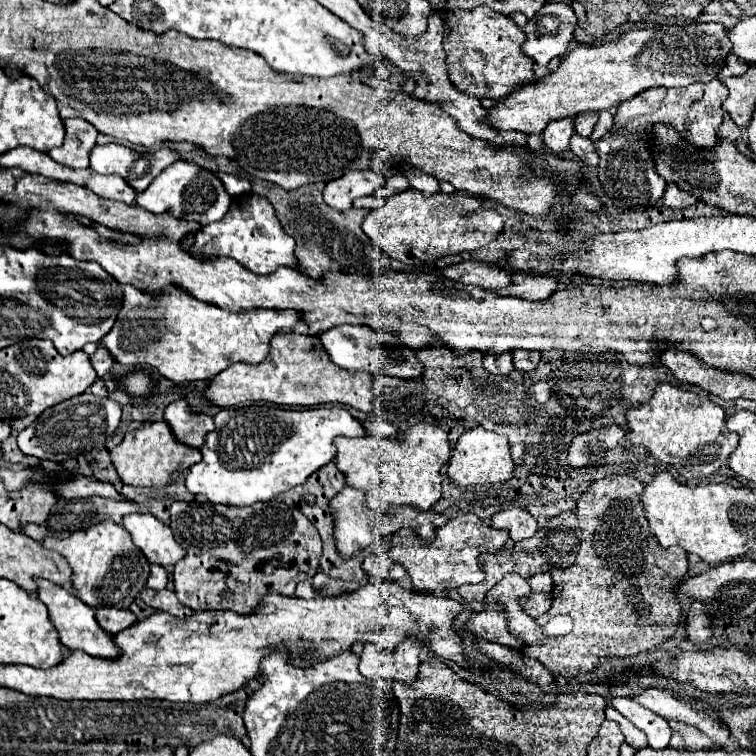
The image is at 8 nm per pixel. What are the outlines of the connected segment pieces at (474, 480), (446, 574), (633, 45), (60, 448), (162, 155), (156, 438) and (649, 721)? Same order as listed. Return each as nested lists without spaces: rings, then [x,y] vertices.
[[[482,426],[460,436],[448,466],[448,476],[458,486],[474,486],[474,484],[494,484],[508,482],[514,478],[514,462],[510,458],[510,448],[506,436],[498,436],[496,432],[488,432]]]
[[[464,514],[456,520],[446,522],[440,528],[440,544],[438,542],[422,542],[420,538],[416,538],[416,534],[412,530],[398,530],[390,540],[388,556],[406,568],[416,592],[440,594],[450,588],[460,588],[464,584],[480,584],[484,580],[484,572],[478,567],[478,556],[482,552],[490,552],[488,550],[490,543],[497,543],[497,547],[495,546],[494,549],[498,549],[499,543],[499,549],[501,549],[508,539],[507,530],[492,532],[492,528],[488,528],[478,516]]]
[[[686,22],[656,28],[632,28],[612,42],[576,46],[562,58],[556,70],[550,70],[536,82],[520,86],[520,90],[512,90],[508,98],[502,98],[488,108],[486,122],[498,130],[540,134],[552,120],[576,116],[580,112],[608,110],[648,88],[708,82],[718,76],[730,50],[732,44],[722,24]]]
[[[90,392],[64,400],[46,412],[42,412],[26,430],[18,436],[18,448],[26,456],[34,456],[40,460],[64,462],[68,458],[76,458],[94,448],[102,448],[106,440],[116,432],[122,416],[122,404],[110,398],[98,398]]]
[[[122,144],[96,146],[90,158],[90,166],[98,174],[118,174],[134,190],[144,192],[150,182],[176,160],[184,160],[178,152],[162,148],[156,152],[136,152]]]
[[[152,422],[142,424],[140,428],[128,432],[124,440],[112,450],[112,464],[124,484],[130,486],[152,486],[152,488],[164,488],[176,478],[202,460],[200,450],[188,448],[172,436],[172,430],[166,422]]]
[[[614,698],[612,700],[612,706],[622,714],[626,716],[636,728],[640,728],[642,732],[646,732],[648,736],[648,746],[650,748],[656,748],[656,750],[662,750],[668,746],[670,742],[670,726],[668,722],[654,714],[652,710],[640,706],[638,702],[634,702],[632,698]]]

